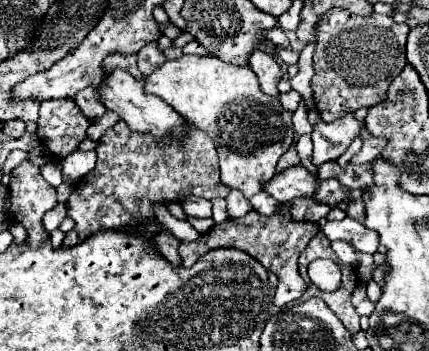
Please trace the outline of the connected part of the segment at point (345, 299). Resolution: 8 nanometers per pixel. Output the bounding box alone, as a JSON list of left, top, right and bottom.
[305,264,359,334]

